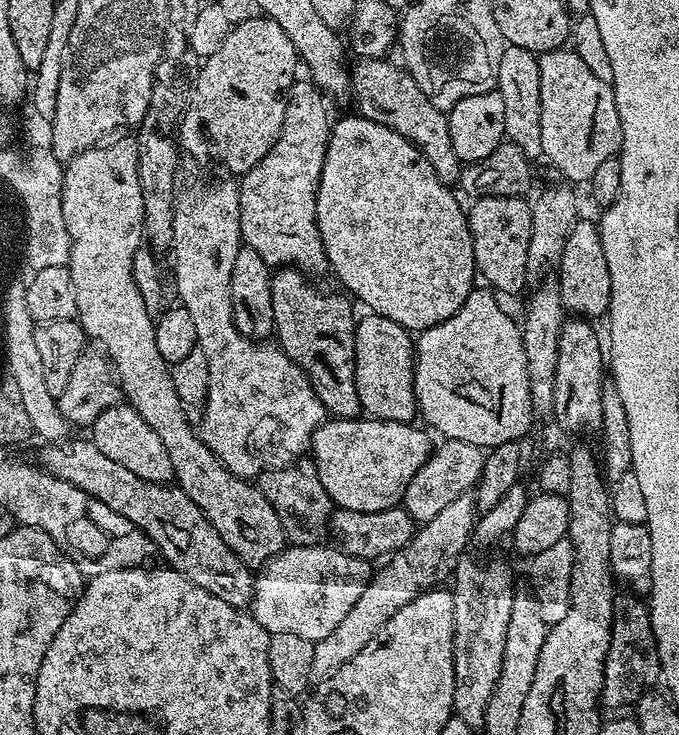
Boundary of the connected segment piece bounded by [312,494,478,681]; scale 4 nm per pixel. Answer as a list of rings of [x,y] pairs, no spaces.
[[[465,494],[454,498],[454,502],[450,502],[450,506],[446,506],[435,518],[423,521],[410,543],[392,553],[379,565],[381,568],[373,571],[366,590],[362,590],[361,597],[346,613],[346,618],[338,622],[334,634],[326,634],[326,638],[315,641],[313,677],[322,681],[337,672],[343,664],[350,662],[350,658],[354,658],[354,654],[362,651],[366,642],[370,642],[370,638],[374,638],[374,634],[378,634],[378,630],[382,630],[382,626],[386,626],[386,622],[390,622],[402,606],[410,603],[420,592],[443,585],[444,579],[455,573],[460,557],[469,551],[477,519],[476,497]]]

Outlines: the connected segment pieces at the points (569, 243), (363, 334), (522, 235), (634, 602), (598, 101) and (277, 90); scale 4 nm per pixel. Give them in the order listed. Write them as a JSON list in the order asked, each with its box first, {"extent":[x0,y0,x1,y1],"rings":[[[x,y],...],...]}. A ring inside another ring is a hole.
[{"extent":[558,218,610,318],"rings":[[[584,218],[577,219],[575,226],[566,238],[566,246],[562,246],[562,254],[558,265],[560,293],[565,309],[576,318],[607,317],[610,306],[610,266],[606,266],[606,250],[602,246],[600,229]]]},{"extent":[354,314,418,424],"rings":[[[375,314],[361,315],[356,322],[354,338],[354,382],[358,390],[360,411],[374,420],[389,420],[407,424],[418,416],[414,374],[416,349],[413,333],[390,318]]]},{"extent":[466,195,532,293],"rings":[[[486,195],[473,199],[471,204],[466,215],[468,229],[474,242],[474,262],[477,273],[482,277],[483,283],[497,293],[522,291],[524,284],[529,283],[526,254],[530,250],[532,233],[531,203],[523,196]]]},{"extent":[600,594,661,708],"rings":[[[636,594],[617,595],[610,634],[610,650],[604,663],[604,689],[600,691],[603,707],[624,708],[635,705],[645,692],[655,689],[661,679],[658,646],[650,622],[647,603]]]},{"extent":[538,47,622,182],"rings":[[[567,47],[556,48],[553,52],[541,52],[538,56],[540,62],[540,125],[542,126],[542,156],[548,159],[563,179],[568,182],[580,180],[587,182],[602,166],[602,162],[613,159],[622,146],[622,122],[618,118],[618,106],[612,93],[612,85],[602,82],[602,78],[586,67],[586,62],[578,58],[574,50]]]},{"extent":[178,14,298,174],"rings":[[[259,14],[248,21],[242,21],[241,24],[232,25],[232,29],[226,34],[226,42],[222,42],[219,50],[201,63],[196,86],[192,90],[192,101],[188,103],[188,109],[184,111],[184,118],[178,129],[178,140],[183,151],[200,156],[209,144],[213,154],[230,171],[236,172],[232,174],[249,172],[255,164],[262,162],[282,130],[288,91],[298,79],[296,64],[298,68],[294,42],[286,38],[282,26],[278,26],[278,22],[274,22],[269,16]]]}]

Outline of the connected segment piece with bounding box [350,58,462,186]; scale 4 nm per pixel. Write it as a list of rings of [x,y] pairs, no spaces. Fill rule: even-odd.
[[[357,59],[350,68],[350,92],[356,95],[359,115],[367,120],[390,126],[402,138],[416,144],[422,150],[426,162],[434,166],[434,174],[446,185],[452,186],[459,181],[462,161],[455,153],[450,140],[450,126],[445,109],[434,106],[426,94],[414,82],[414,78],[399,63],[391,64],[391,59],[378,60]]]

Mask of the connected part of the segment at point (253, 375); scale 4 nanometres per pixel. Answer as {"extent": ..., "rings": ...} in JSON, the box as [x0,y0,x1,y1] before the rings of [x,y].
{"extent":[170,163,326,481],"rings":[[[181,163],[174,178],[175,192],[173,194],[173,242],[170,247],[170,255],[176,263],[176,292],[180,295],[179,303],[190,312],[191,321],[194,322],[197,331],[196,343],[206,354],[206,363],[210,366],[210,386],[208,397],[205,398],[202,411],[204,417],[198,420],[198,435],[204,445],[214,453],[219,460],[229,468],[236,476],[243,480],[251,481],[259,477],[261,472],[267,472],[273,466],[288,466],[299,461],[312,447],[312,436],[316,427],[323,424],[326,413],[322,402],[314,394],[314,386],[309,382],[308,376],[295,364],[279,346],[272,342],[257,342],[246,338],[238,330],[232,313],[232,295],[230,294],[230,274],[234,270],[234,258],[238,258],[238,250],[242,247],[240,239],[240,185],[235,179],[232,180],[211,180],[202,169],[196,164]]]}

